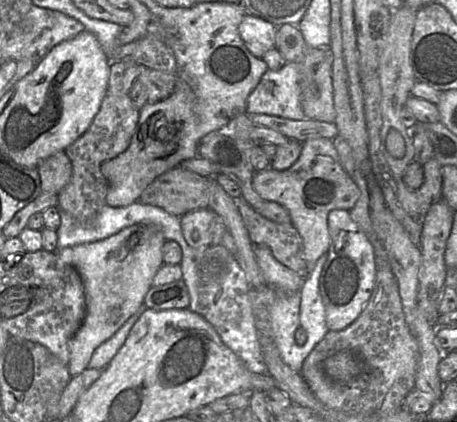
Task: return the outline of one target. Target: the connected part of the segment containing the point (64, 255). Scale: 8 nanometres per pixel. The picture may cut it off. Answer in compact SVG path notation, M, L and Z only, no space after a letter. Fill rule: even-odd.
M135 224L104 240L53 251L61 261L77 270L85 291L84 320L68 341L71 378L88 368L95 349L142 306L156 272L164 264L162 249L166 242L160 226Z

